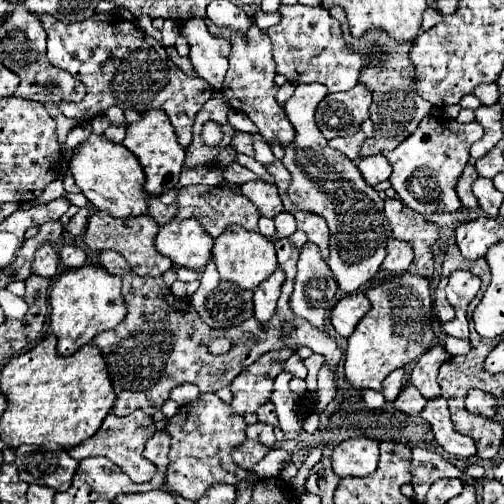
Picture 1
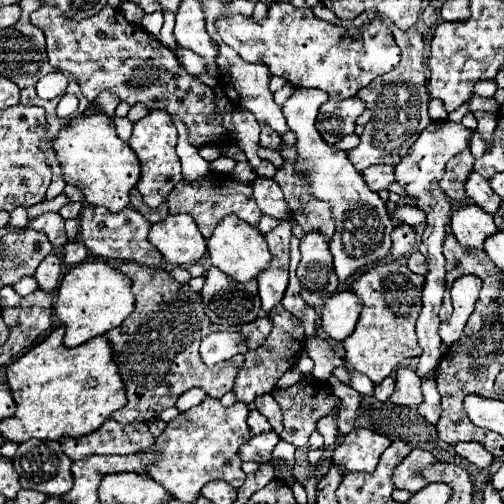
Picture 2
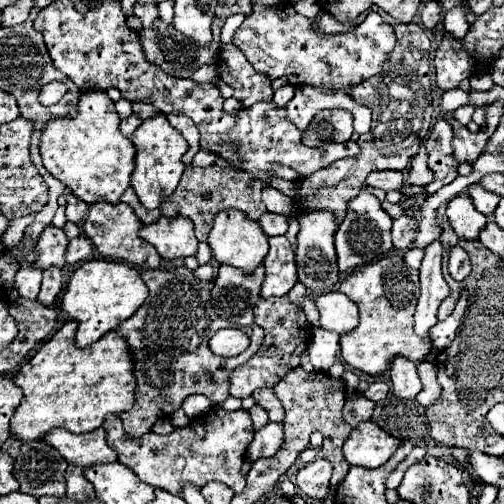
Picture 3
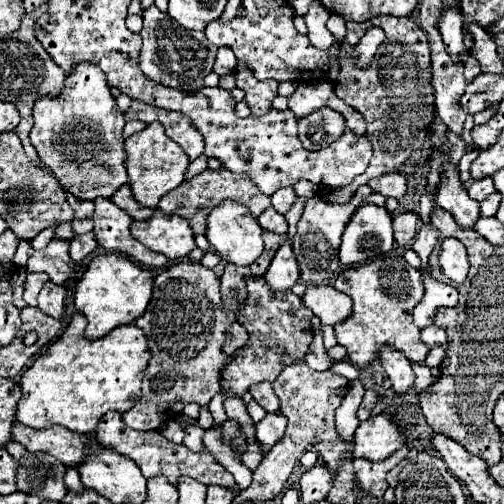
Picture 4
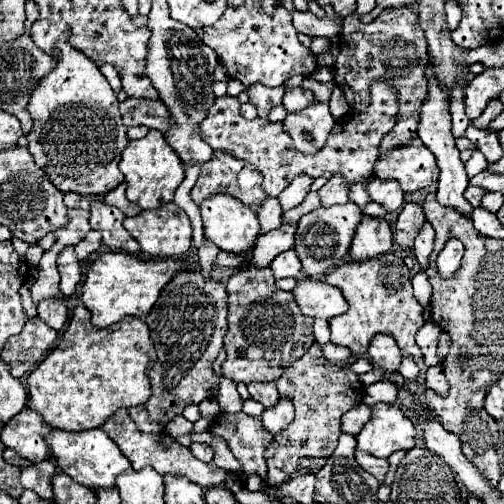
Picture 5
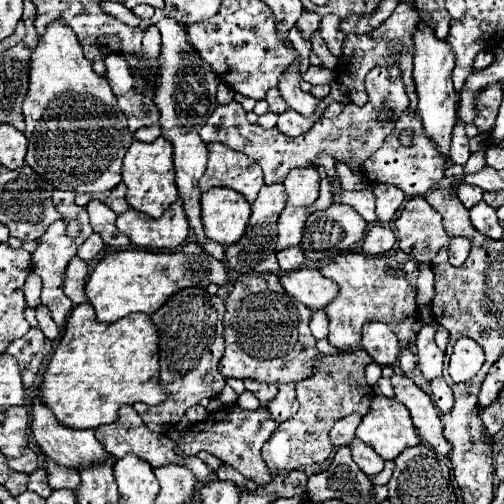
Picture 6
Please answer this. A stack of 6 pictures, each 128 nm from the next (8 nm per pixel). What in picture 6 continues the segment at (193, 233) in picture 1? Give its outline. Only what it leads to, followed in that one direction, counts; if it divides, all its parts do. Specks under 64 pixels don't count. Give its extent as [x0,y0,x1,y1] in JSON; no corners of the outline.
[116,202,188,252]

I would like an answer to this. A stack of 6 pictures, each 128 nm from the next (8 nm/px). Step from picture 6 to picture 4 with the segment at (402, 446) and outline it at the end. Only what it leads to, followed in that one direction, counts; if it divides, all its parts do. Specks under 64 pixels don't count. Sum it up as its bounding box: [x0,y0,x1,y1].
[354,416,404,462]

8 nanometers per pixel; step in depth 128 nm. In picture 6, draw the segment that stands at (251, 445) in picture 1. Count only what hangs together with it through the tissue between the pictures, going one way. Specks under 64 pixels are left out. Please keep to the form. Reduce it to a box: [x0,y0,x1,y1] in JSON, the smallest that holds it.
[268,384,298,424]

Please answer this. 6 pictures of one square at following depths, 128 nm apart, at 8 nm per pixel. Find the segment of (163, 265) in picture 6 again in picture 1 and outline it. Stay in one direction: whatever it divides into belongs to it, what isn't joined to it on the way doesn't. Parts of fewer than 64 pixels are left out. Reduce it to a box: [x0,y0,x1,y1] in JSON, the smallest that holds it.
[50,266,126,356]

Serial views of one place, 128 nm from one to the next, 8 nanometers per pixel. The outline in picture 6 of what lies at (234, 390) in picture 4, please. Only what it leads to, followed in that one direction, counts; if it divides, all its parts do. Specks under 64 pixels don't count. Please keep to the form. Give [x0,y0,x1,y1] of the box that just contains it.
[218,274,318,384]

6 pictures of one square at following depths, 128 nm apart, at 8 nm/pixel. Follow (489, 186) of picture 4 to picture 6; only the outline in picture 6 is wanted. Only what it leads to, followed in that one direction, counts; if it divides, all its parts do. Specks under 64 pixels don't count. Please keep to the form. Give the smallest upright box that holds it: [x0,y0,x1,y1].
[457,183,482,210]

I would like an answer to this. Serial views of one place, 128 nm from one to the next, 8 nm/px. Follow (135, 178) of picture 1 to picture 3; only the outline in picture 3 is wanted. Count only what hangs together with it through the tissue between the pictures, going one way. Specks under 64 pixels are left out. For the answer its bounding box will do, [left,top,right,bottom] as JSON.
[40,90,134,204]

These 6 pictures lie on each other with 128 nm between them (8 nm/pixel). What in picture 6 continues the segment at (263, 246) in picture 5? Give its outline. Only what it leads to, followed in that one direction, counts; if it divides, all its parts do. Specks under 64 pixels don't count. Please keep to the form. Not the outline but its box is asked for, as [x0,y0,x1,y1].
[276,208,312,250]

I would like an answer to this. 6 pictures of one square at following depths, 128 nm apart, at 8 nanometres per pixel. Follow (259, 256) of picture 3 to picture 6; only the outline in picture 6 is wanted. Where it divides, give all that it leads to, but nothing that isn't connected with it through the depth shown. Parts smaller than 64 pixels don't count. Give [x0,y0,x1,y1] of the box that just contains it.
[202,188,250,248]

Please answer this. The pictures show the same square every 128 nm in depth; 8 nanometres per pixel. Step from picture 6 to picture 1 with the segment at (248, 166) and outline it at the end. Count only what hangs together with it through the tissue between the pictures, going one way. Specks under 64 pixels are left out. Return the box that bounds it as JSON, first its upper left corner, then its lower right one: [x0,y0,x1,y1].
[178,186,260,238]

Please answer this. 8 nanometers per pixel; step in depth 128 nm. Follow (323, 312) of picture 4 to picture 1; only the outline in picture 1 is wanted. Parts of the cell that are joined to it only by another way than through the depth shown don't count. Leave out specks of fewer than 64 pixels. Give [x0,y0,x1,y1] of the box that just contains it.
[332,294,372,338]

